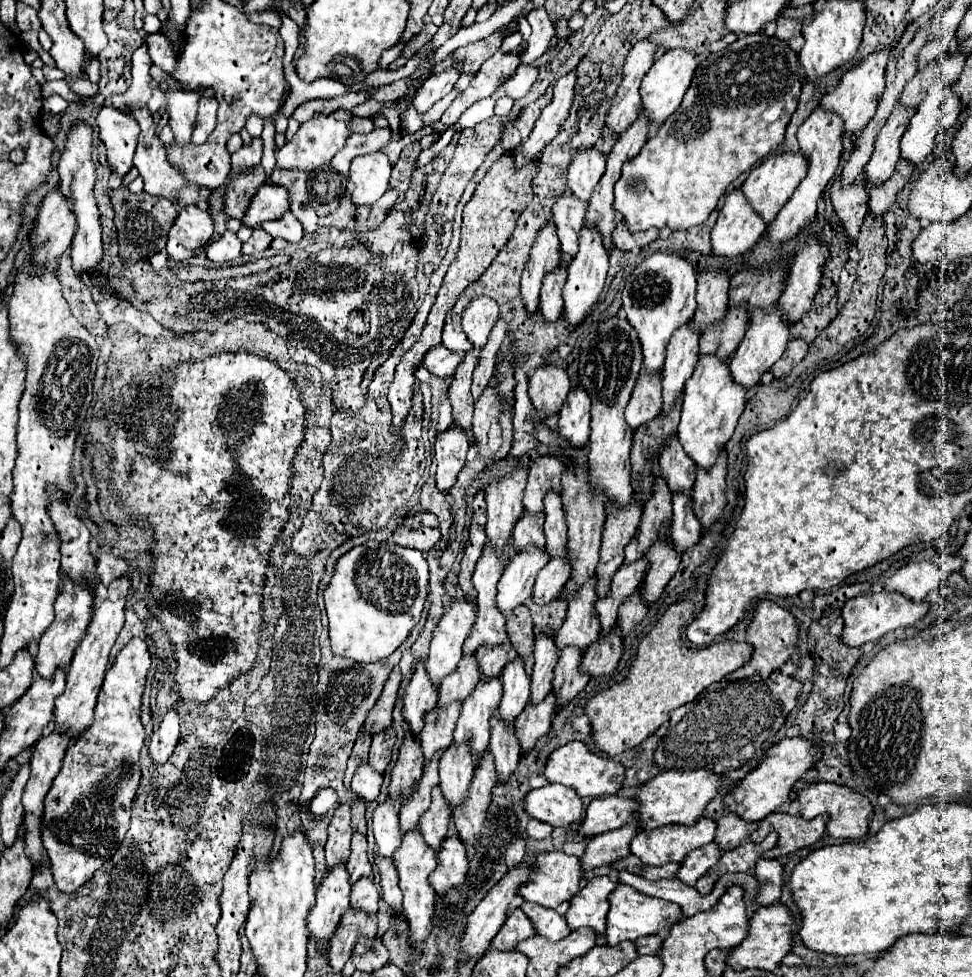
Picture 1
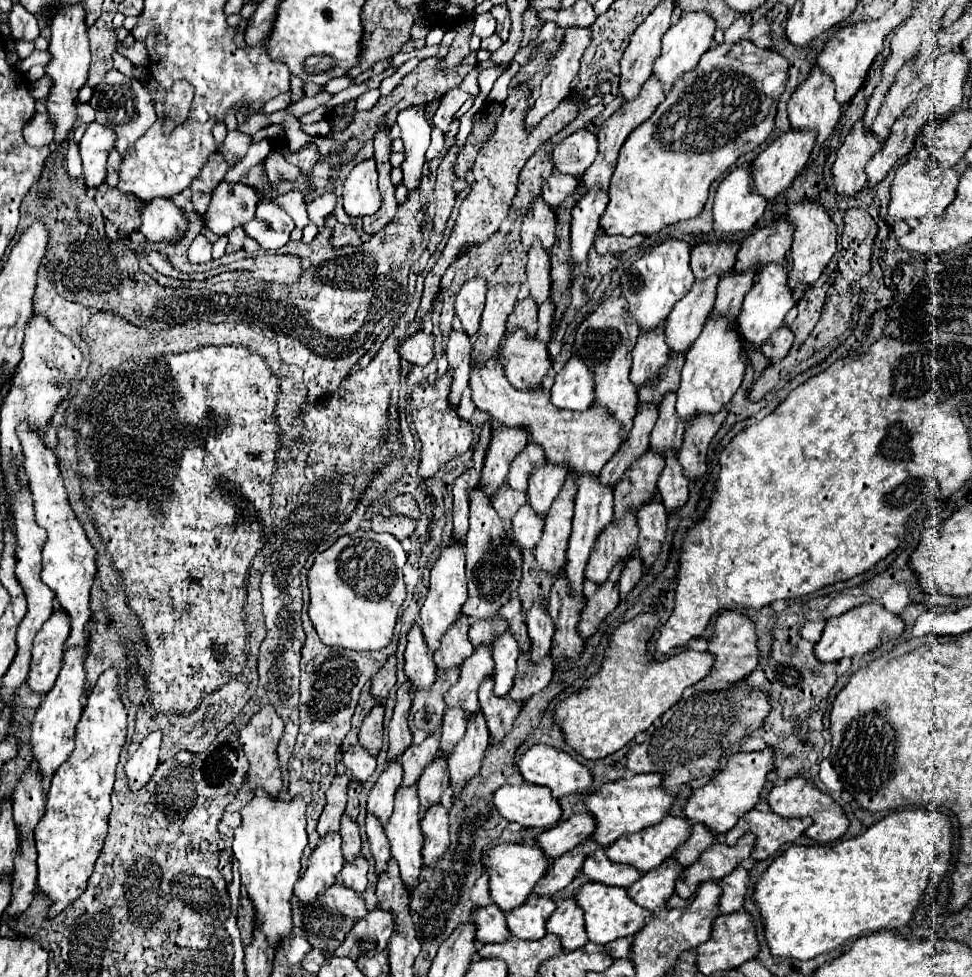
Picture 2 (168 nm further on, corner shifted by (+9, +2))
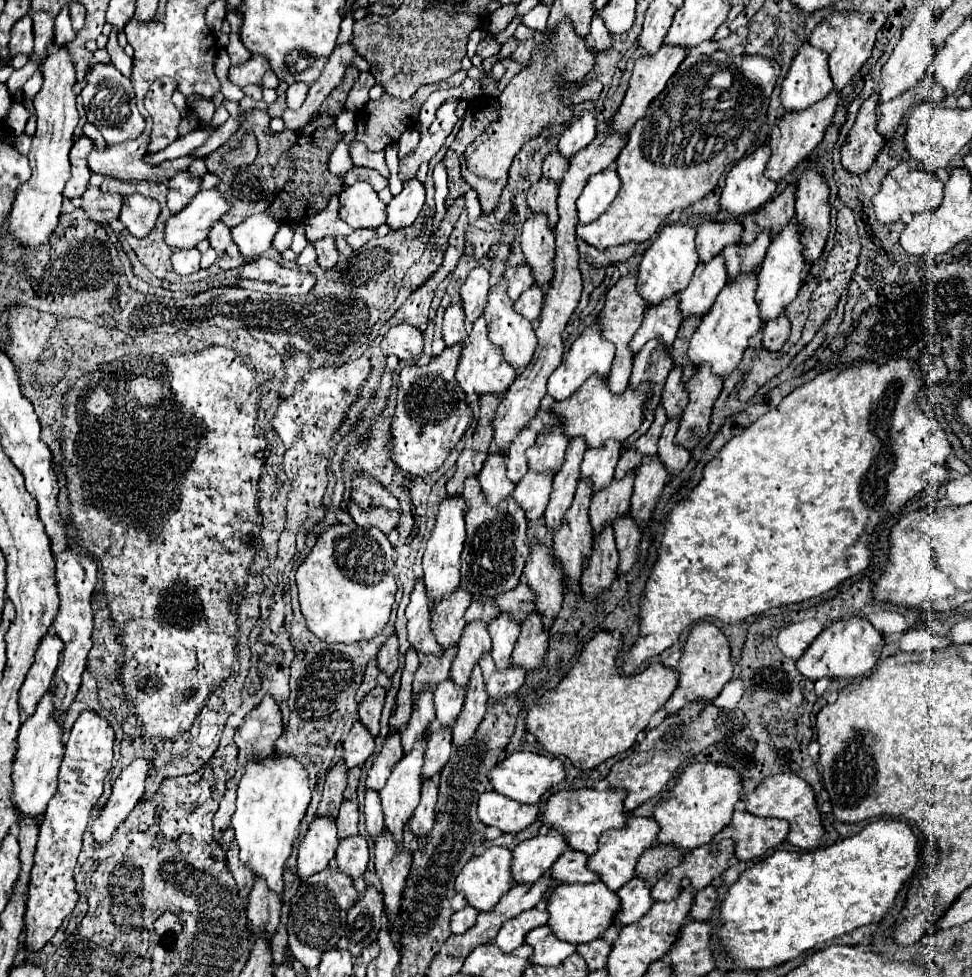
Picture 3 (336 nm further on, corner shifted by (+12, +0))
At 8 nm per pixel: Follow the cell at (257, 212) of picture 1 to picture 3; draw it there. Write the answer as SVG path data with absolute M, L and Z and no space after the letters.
M202 189L186 209L166 223L164 239L170 247L192 249L204 241L216 221L230 211L230 201L218 189Z

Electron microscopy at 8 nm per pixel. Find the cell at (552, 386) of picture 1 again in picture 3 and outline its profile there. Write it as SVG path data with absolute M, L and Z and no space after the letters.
M500 281L494 289L490 289L488 305L484 309L484 317L486 317L486 323L488 323L488 339L496 347L502 349L506 363L512 365L514 369L524 369L532 361L532 355L536 351L536 335L534 335L530 321L526 321L522 315L518 315L512 309L512 301L506 295L506 283L504 281Z

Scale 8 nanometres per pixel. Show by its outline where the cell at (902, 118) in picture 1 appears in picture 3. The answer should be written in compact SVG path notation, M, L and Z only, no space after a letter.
M920 5L918 11L916 11L916 15L914 15L912 25L910 25L908 29L904 29L902 39L898 41L898 45L894 47L890 59L888 59L886 65L882 67L880 93L878 93L878 103L880 103L880 105L882 105L882 103L888 103L888 101L892 101L892 99L896 99L898 95L906 93L908 89L914 89L914 87L922 81L922 77L924 77L926 69L932 65L934 53L936 53L936 49L932 47L932 41L930 41L930 33L932 33L932 29L934 29L934 23L936 23L936 13L934 13L934 9L928 9L926 5Z

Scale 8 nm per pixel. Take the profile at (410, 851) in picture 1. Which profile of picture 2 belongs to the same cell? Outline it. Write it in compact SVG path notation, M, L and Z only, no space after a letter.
M417 785L411 787L397 787L395 791L395 807L393 815L389 817L389 823L385 825L385 833L391 843L391 857L397 859L399 869L401 869L401 879L407 883L409 889L415 887L417 877L421 873L421 847L423 847L423 835L421 835L421 809L419 809L419 799L417 799Z

